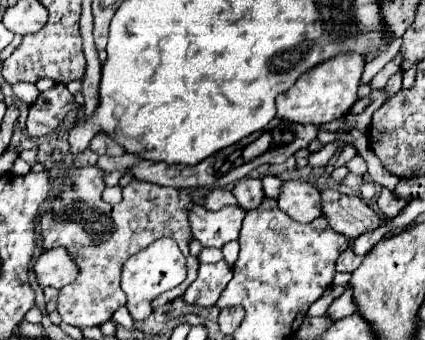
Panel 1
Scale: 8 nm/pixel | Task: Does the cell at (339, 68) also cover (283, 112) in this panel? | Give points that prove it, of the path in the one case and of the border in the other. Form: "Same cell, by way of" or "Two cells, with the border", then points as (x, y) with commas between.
Same cell, by way of (316, 86), (283, 110)

